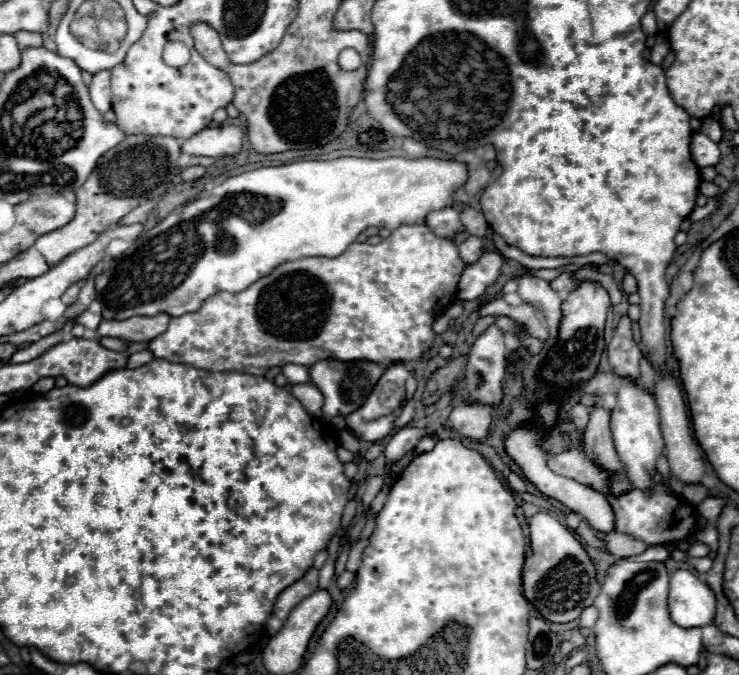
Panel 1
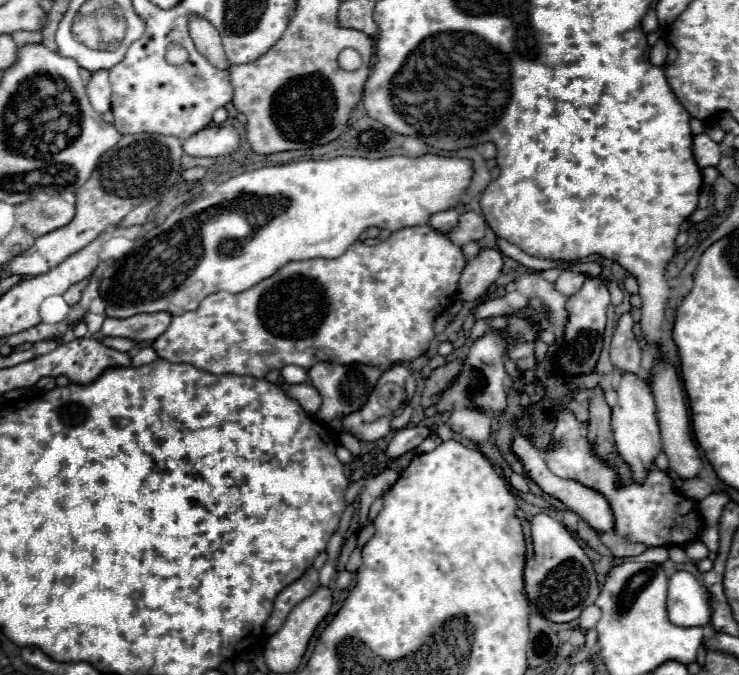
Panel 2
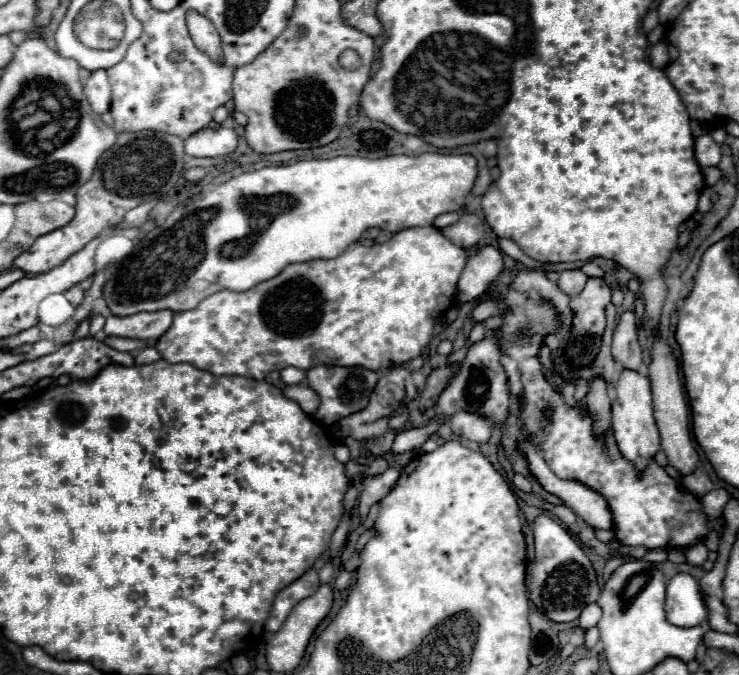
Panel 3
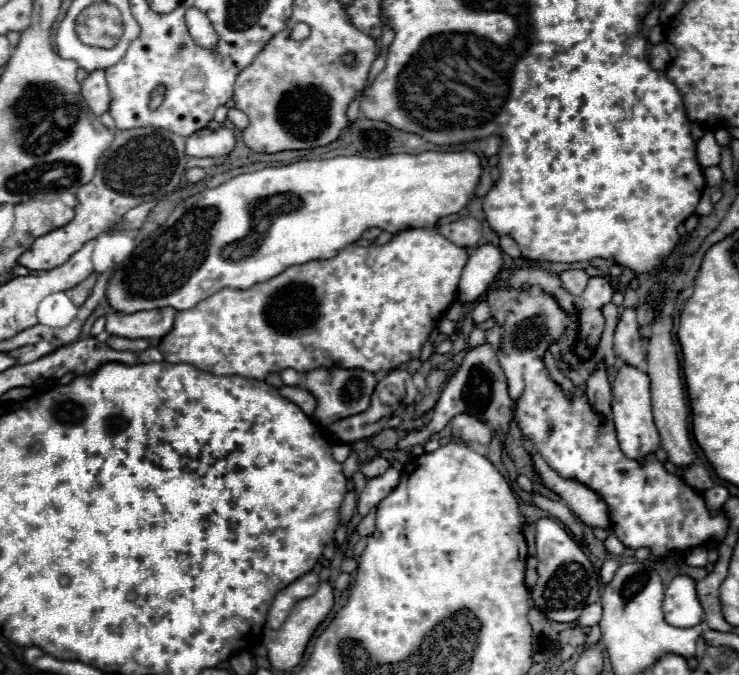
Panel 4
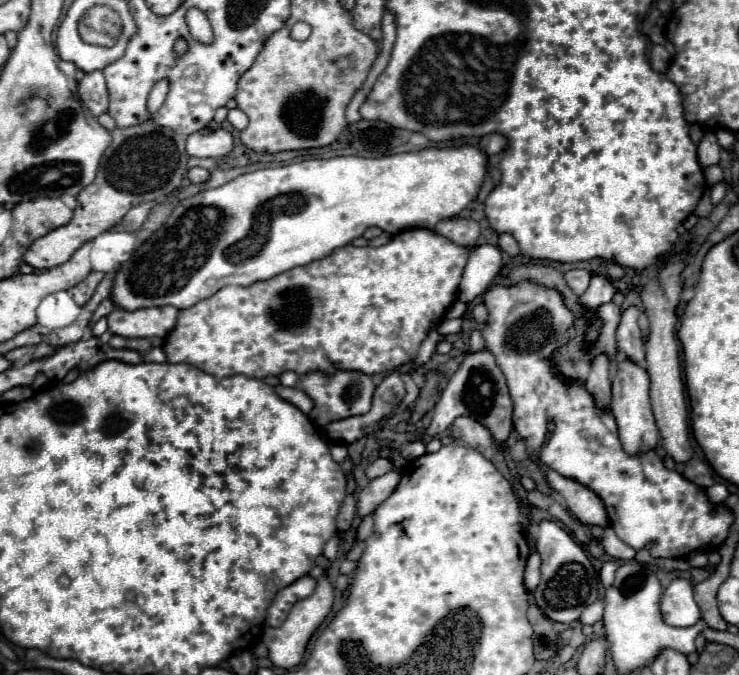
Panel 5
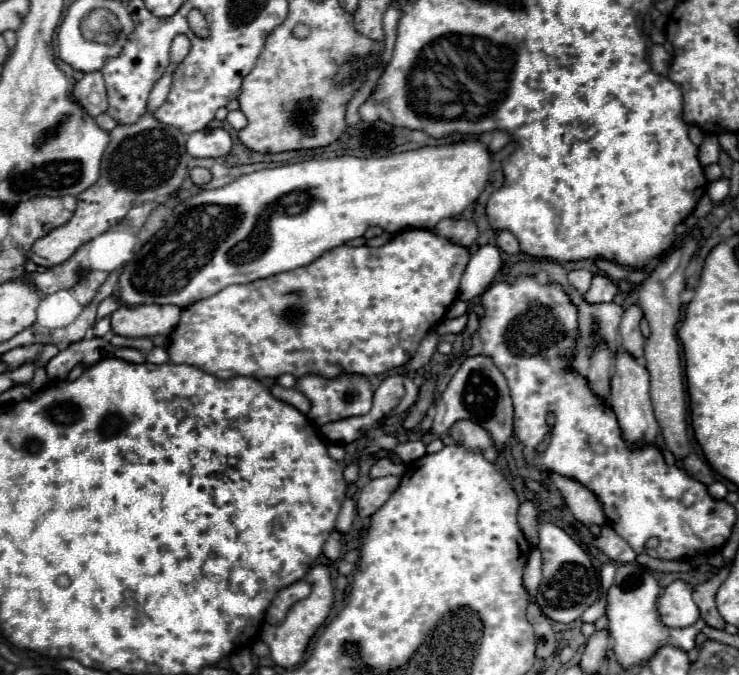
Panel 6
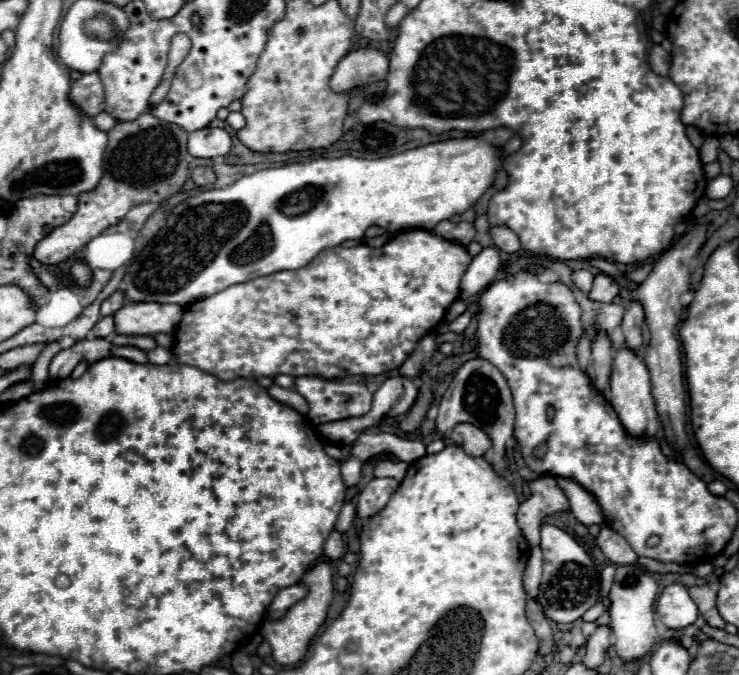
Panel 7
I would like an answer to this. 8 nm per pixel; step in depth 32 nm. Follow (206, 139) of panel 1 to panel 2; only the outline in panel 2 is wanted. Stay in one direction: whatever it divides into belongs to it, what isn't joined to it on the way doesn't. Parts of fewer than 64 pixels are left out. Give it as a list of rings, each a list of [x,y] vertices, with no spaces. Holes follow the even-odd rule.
[[[232,126],[204,128],[184,140],[184,152],[188,156],[226,156],[240,146],[240,134]]]

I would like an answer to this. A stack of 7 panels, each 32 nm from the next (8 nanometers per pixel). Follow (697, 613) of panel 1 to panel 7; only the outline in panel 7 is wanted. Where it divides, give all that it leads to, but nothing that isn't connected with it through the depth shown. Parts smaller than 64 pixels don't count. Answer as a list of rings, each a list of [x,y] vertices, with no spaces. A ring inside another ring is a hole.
[[[670,584],[658,596],[656,614],[668,628],[680,630],[694,624],[698,618],[698,606],[688,596],[688,588],[684,584]]]

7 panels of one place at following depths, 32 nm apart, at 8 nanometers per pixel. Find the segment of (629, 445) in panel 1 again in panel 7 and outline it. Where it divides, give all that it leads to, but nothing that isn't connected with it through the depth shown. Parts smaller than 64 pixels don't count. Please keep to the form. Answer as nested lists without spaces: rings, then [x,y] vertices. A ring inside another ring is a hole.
[[[622,346],[614,358],[612,364],[612,376],[610,376],[610,394],[608,400],[614,406],[622,426],[630,436],[656,436],[660,428],[660,416],[656,414],[656,404],[652,398],[652,382],[650,372],[642,360],[640,354],[630,350],[628,346]]]

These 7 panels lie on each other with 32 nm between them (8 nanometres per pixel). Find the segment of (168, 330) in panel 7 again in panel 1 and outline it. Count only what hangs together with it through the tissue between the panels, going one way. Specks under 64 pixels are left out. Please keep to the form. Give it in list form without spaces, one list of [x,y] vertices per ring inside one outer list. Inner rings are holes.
[[[154,314],[152,318],[126,318],[124,322],[104,320],[96,334],[99,338],[122,338],[128,342],[150,342],[168,328],[168,314]]]

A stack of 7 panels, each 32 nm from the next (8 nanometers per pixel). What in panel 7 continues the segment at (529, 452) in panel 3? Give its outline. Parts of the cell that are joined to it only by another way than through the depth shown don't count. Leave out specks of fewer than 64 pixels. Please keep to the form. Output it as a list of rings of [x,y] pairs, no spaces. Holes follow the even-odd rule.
[[[556,478],[556,480],[558,480],[558,486],[566,492],[568,500],[570,500],[572,514],[584,526],[592,526],[592,524],[602,524],[604,522],[600,506],[596,504],[594,496],[588,490],[584,490],[580,484],[576,484],[576,482],[568,480],[568,478]]]

